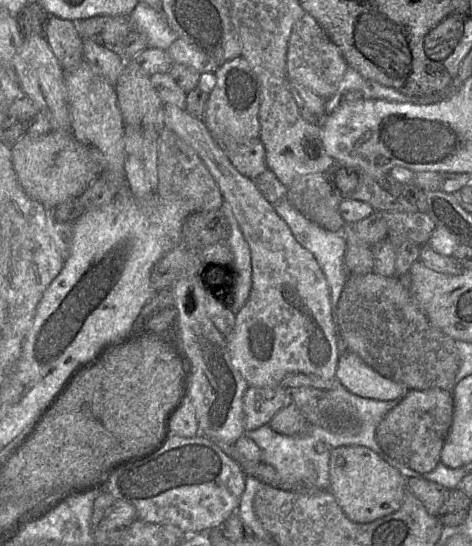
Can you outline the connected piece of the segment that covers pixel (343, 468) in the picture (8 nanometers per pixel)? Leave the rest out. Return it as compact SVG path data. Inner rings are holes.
M344 446L330 455L329 490L344 514L354 523L366 524L382 519L402 505L406 479L378 454L363 446Z

